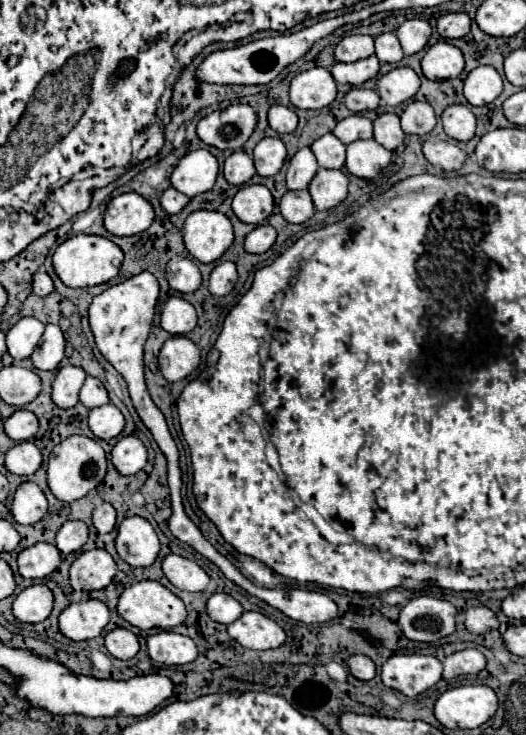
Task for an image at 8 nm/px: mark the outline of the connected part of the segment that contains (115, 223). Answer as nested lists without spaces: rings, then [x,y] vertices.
[[[119,194],[115,196],[105,212],[105,228],[115,236],[135,236],[145,232],[155,218],[155,210],[151,202],[143,196]]]

